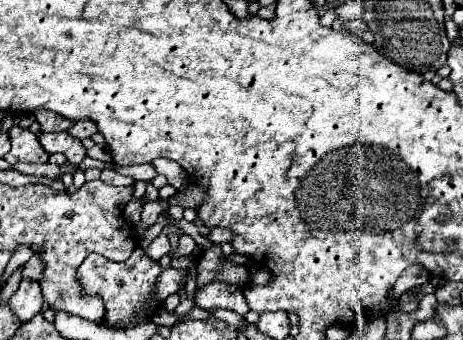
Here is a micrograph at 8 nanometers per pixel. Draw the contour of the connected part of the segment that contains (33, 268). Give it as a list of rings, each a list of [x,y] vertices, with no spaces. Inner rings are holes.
[[[33,255],[29,261],[24,265],[22,276],[24,278],[30,278],[36,281],[41,280],[43,276],[43,269],[45,264],[37,257]]]

